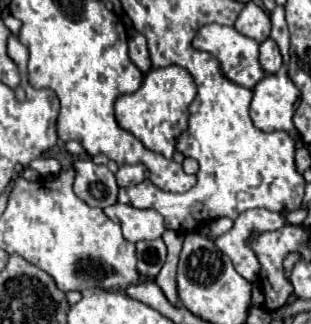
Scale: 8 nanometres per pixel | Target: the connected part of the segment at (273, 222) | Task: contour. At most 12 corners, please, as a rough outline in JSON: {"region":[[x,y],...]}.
{"region":[[248,209],[214,245],[244,279],[258,277],[252,237],[290,223],[282,213]]}

